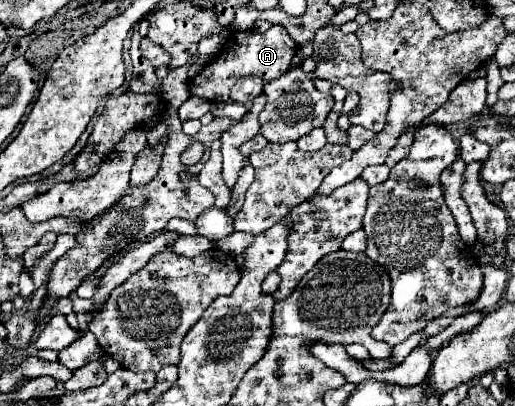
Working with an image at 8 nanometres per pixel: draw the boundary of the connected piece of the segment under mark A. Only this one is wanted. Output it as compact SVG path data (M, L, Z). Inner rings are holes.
M273 25L265 33L257 33L257 31L233 31L231 37L229 37L229 41L225 43L223 51L215 57L215 61L207 63L205 69L195 79L189 81L189 91L191 91L191 95L203 97L207 101L227 103L231 87L241 77L253 75L253 77L261 77L263 81L273 81L273 79L277 79L279 75L283 75L289 69L291 59L295 57L295 51L297 51L295 41L279 25Z

